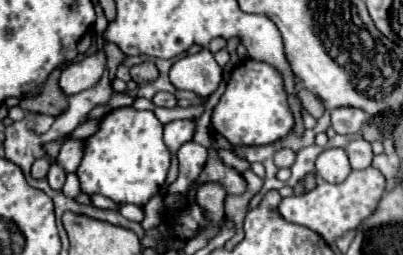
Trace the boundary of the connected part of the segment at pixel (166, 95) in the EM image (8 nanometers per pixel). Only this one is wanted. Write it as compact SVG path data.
M158 92L152 98L152 102L154 102L154 106L162 106L162 108L174 108L176 106L176 98L170 92Z

